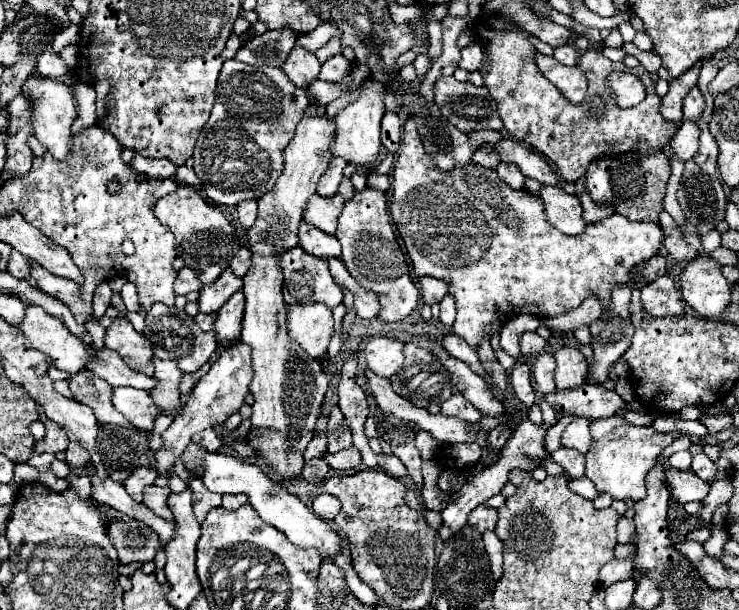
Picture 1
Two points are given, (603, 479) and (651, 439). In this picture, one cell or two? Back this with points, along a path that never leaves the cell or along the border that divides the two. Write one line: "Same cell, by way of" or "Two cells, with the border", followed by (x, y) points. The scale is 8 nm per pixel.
Same cell, by way of (625, 451)

